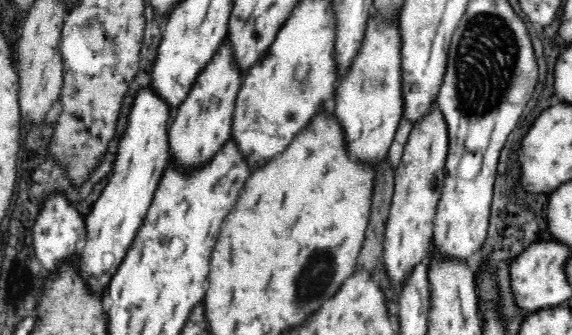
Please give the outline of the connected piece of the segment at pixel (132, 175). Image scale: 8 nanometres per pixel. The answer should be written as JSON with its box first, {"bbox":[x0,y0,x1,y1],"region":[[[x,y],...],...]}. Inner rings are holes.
{"bbox":[80,84,174,294],"region":[[[150,84],[142,87],[132,101],[107,184],[85,218],[87,234],[80,248],[80,270],[90,288],[98,294],[106,289],[129,243],[140,229],[170,160],[168,134],[173,114],[174,109]]]}

